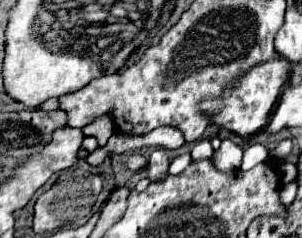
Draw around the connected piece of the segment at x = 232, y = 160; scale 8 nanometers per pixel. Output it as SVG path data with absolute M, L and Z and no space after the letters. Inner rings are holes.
M223 139L221 147L213 153L213 163L215 167L219 167L219 171L235 171L241 165L241 153L243 149L237 143Z

